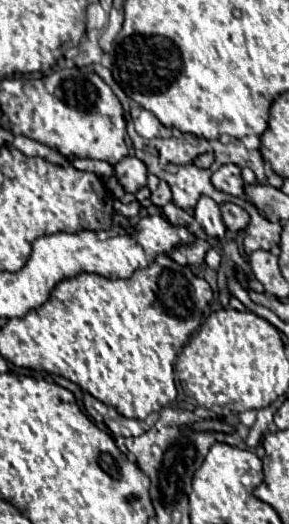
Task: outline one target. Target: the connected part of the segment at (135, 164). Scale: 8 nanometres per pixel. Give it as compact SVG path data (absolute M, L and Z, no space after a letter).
M127 155L115 165L115 175L127 193L137 193L147 185L147 167L135 155Z

